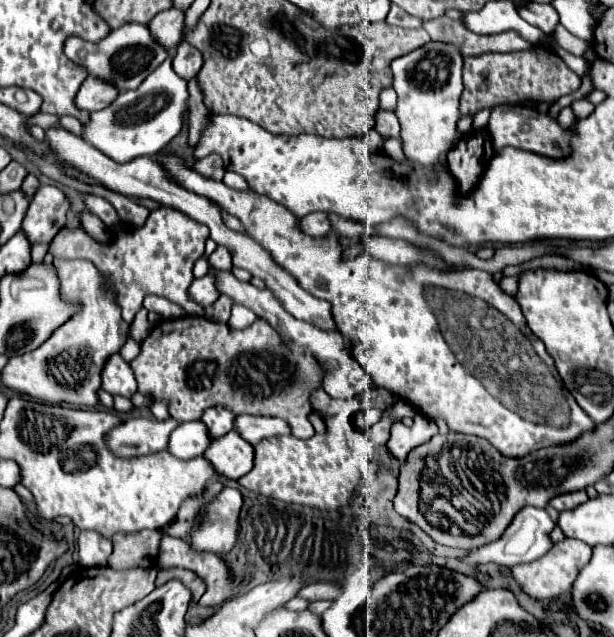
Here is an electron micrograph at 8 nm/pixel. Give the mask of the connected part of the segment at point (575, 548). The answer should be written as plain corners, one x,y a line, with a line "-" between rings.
564,539
564,541
558,541
544,557
536,559
532,563
512,567
512,573
514,573
516,581
522,585
522,589
528,595
532,595
534,599
554,599
572,587
572,583
578,577
578,573
582,571
582,567
590,561
590,555
592,555
590,545
586,545
578,539

